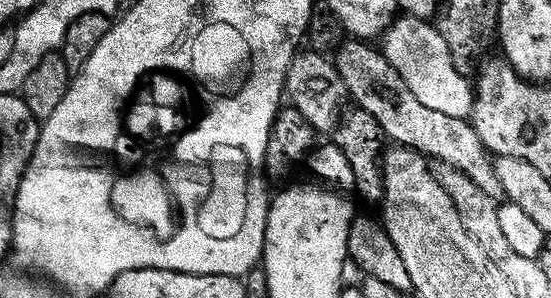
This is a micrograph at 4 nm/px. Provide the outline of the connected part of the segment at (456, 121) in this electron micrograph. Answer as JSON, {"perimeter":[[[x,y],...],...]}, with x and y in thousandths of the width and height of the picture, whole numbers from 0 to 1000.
{"perimeter":[[[632,124],[606,171],[604,205],[619,268],[626,268],[635,339],[650,366],[670,376],[670,389],[691,416],[697,453],[711,480],[757,503],[791,547],[819,554],[887,658],[900,671],[911,668],[915,644],[893,520],[878,503],[873,456],[866,456],[853,406],[829,389],[808,389],[808,376],[793,376],[788,362],[771,362],[771,349],[764,349],[764,336],[742,309],[742,282],[728,268],[728,242],[706,215],[693,164],[681,158],[679,168],[673,154],[679,151],[672,138]]]}

